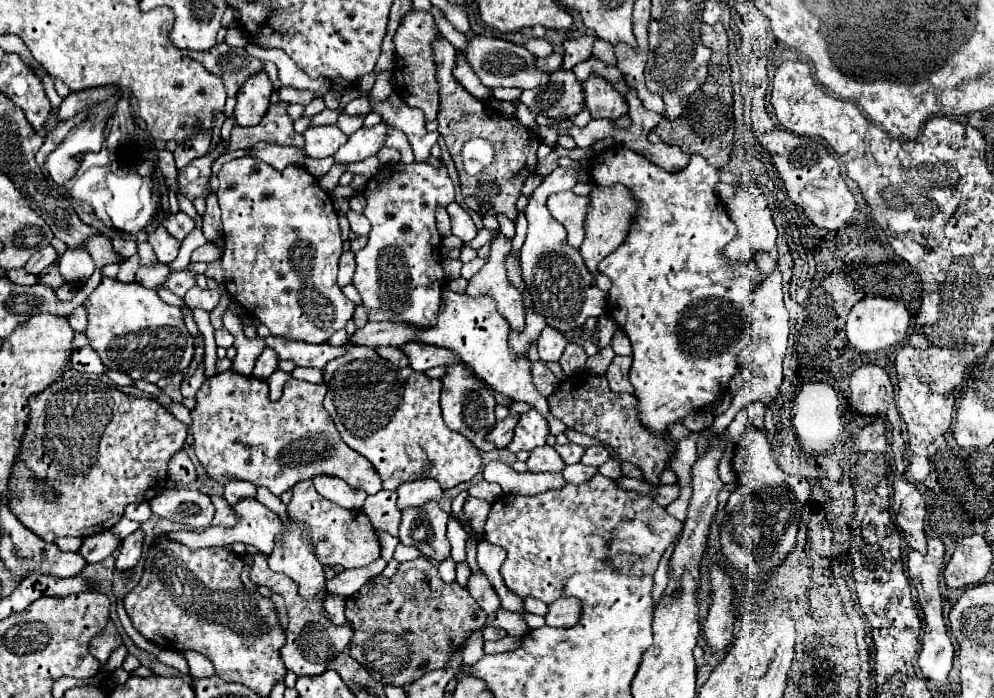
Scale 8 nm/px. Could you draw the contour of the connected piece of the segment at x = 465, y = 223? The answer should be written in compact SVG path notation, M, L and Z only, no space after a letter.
M450 203L450 221L452 221L452 235L460 237L462 241L472 241L476 237L478 229L474 221L458 203Z

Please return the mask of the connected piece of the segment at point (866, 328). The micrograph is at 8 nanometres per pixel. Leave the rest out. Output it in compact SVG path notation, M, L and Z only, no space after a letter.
M864 297L852 307L848 315L846 335L856 351L878 351L904 341L908 333L908 323L910 323L910 313L900 301L886 297Z

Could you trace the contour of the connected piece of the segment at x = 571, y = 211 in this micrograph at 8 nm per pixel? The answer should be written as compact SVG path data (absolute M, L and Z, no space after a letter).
M560 191L554 193L548 199L548 211L554 215L556 221L560 221L568 231L568 243L572 247L580 247L584 241L584 219L588 213L590 197L580 197L572 191Z

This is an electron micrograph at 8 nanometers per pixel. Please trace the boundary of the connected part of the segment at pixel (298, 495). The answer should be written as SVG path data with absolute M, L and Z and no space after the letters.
M300 481L292 489L292 501L288 503L288 513L292 521L308 527L308 535L314 553L322 565L342 565L344 569L366 567L380 557L380 543L376 531L362 511L350 511L336 507L332 501L324 499L312 485L312 481Z

